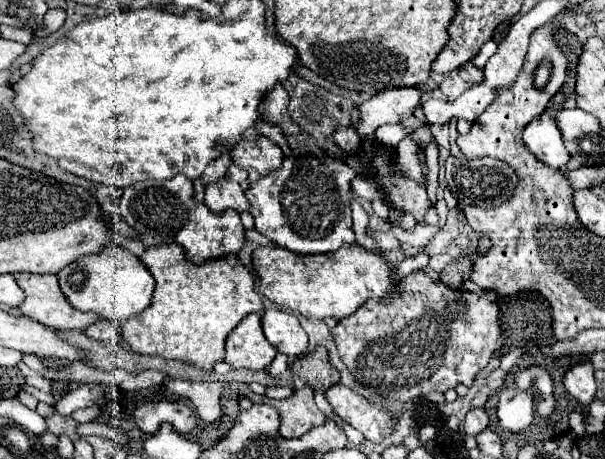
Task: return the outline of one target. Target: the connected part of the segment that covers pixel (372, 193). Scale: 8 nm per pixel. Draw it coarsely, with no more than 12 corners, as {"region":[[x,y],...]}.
{"region":[[365,178],[353,180],[351,186],[359,198],[385,198],[377,184]]}

